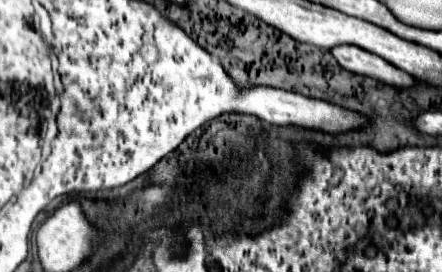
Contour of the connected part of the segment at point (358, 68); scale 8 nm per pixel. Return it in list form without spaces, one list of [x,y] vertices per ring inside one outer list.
[[[340,45],[340,47],[334,47],[332,53],[334,53],[336,61],[350,73],[376,79],[384,85],[394,87],[394,89],[410,89],[410,87],[418,85],[416,79],[410,77],[406,71],[390,65],[382,57],[378,57],[370,51],[364,51],[360,47]]]

